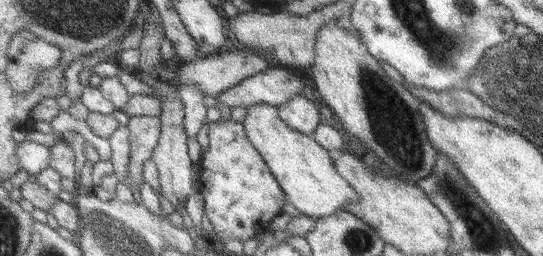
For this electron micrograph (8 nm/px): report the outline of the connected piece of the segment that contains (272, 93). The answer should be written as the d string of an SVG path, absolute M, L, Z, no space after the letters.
M269 68L245 79L241 84L222 92L218 100L232 108L250 107L256 104L281 106L295 95L303 95L303 82L289 68Z

